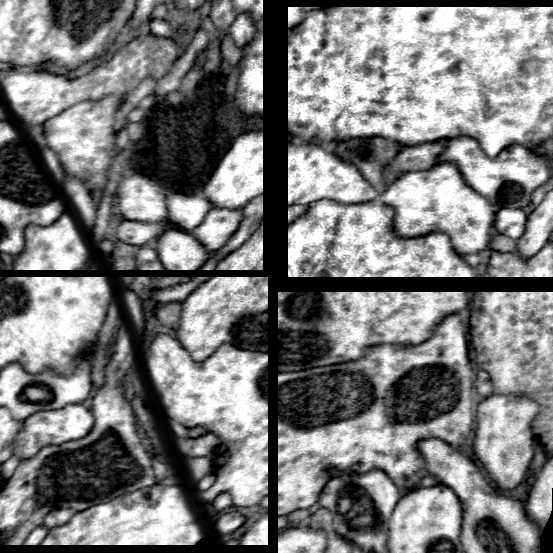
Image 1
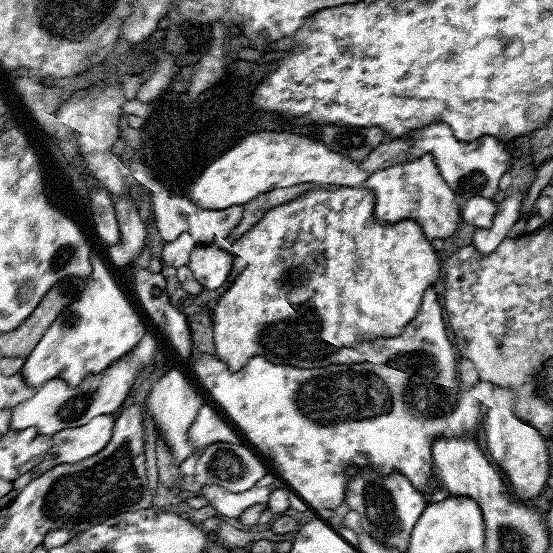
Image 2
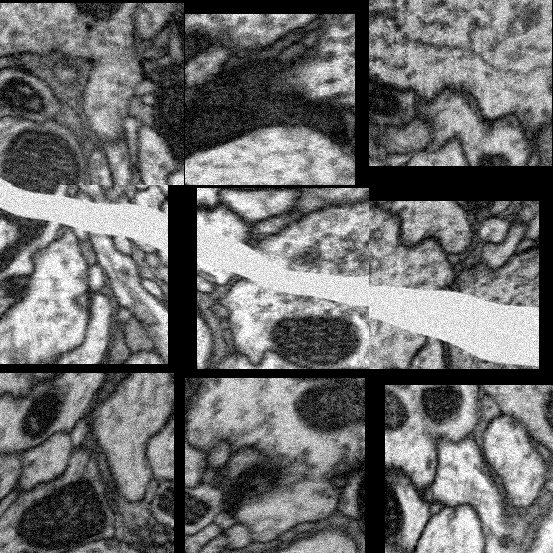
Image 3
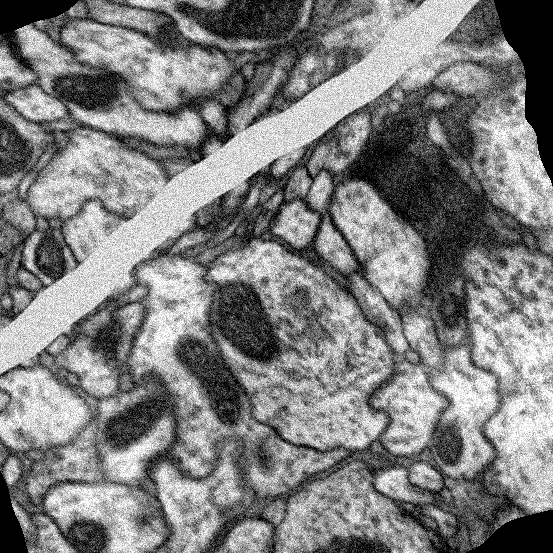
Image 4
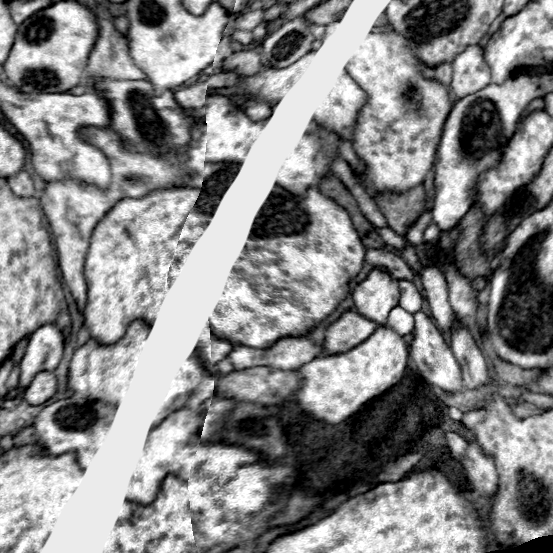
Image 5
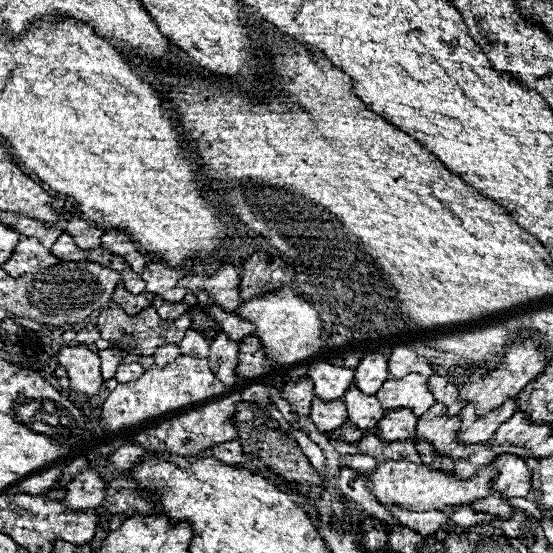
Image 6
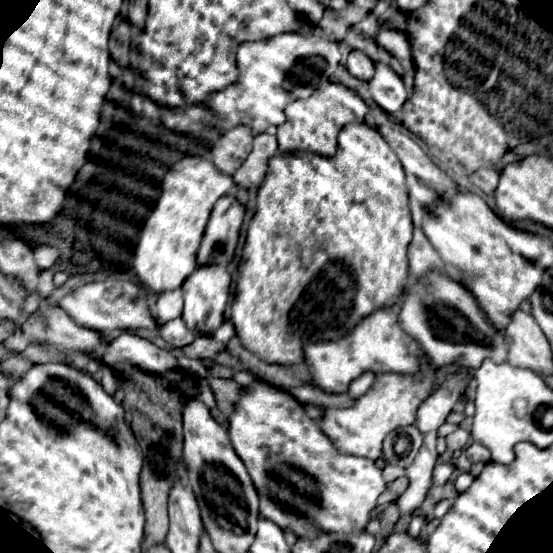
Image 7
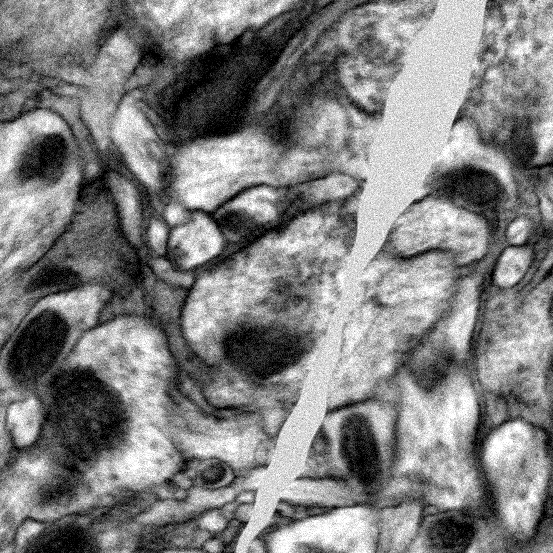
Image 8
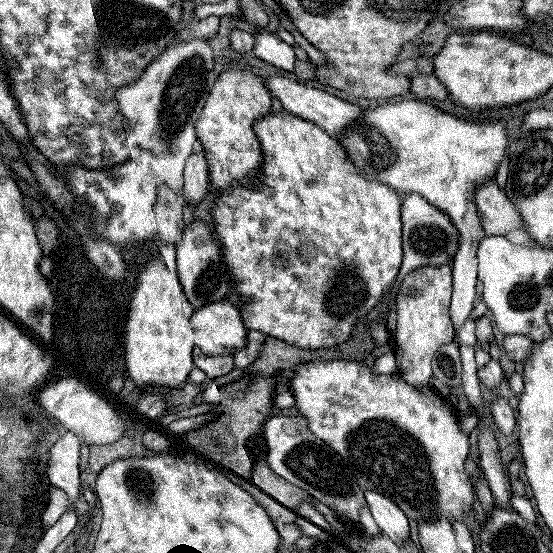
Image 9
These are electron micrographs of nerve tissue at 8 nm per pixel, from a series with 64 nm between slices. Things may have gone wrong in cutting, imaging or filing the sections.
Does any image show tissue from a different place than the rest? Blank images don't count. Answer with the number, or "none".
6

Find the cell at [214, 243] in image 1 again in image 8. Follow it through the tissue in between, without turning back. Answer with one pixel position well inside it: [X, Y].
[258, 207]

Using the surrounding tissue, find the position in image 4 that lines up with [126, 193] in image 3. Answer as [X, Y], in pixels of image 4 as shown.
[298, 159]

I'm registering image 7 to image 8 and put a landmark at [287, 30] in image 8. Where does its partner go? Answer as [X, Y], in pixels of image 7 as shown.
[121, 100]

